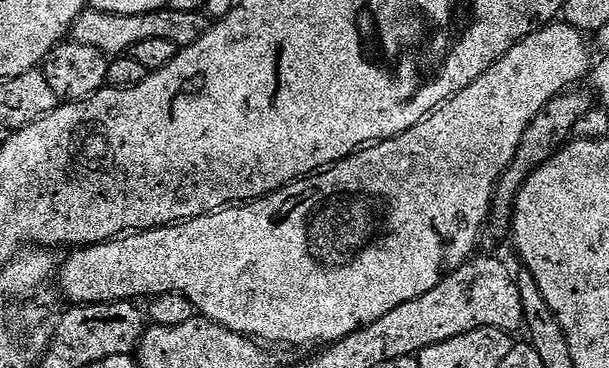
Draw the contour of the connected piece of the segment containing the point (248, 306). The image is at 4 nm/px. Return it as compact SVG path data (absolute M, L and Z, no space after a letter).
M553 22L547 24L545 28L538 29L534 34L530 34L525 40L520 40L513 48L506 53L503 58L494 66L490 66L490 70L486 70L486 74L482 74L470 86L466 86L466 90L459 92L457 96L453 96L451 100L447 100L435 112L431 112L429 116L423 120L421 124L416 124L410 130L406 130L401 136L395 136L389 140L382 140L379 144L374 144L355 152L353 156L347 156L345 160L340 160L337 164L333 164L330 168L325 168L324 171L315 173L310 176L305 176L303 180L296 181L295 184L288 184L285 188L280 188L276 192L271 192L268 196L261 196L259 200L241 203L239 206L229 206L221 208L219 212L211 212L209 216L199 216L193 220L168 224L164 228L151 228L145 232L134 232L125 234L115 240L108 240L105 244L89 244L86 248L77 248L71 253L72 256L68 261L61 263L58 268L58 288L62 293L65 301L71 302L73 305L79 306L82 304L109 304L110 302L118 302L126 300L129 302L139 301L139 296L151 298L153 296L161 296L162 294L170 294L177 292L186 298L190 298L190 302L195 306L197 313L205 320L213 320L215 324L222 325L226 330L237 332L243 336L250 336L257 342L268 344L289 344L292 348L304 348L307 344L320 344L327 346L337 340L346 338L350 334L354 334L360 328L370 326L374 322L378 322L378 318L386 318L386 314L390 314L390 310L394 310L394 306L402 306L402 302L410 302L414 298L422 298L422 294L426 294L430 290L434 290L434 286L441 284L445 276L449 276L454 270L458 270L463 264L469 263L470 257L477 251L476 240L481 239L482 229L487 221L488 213L492 211L492 195L496 193L496 184L500 180L500 176L510 166L510 162L514 158L514 154L518 150L518 146L522 142L522 134L526 134L526 126L530 126L530 122L534 122L534 114L538 114L538 110L542 110L542 106L546 106L546 102L550 102L554 97L560 95L561 92L571 89L575 80L580 80L589 75L590 59L588 60L588 44L585 37L578 31L571 28L570 25L563 22Z

